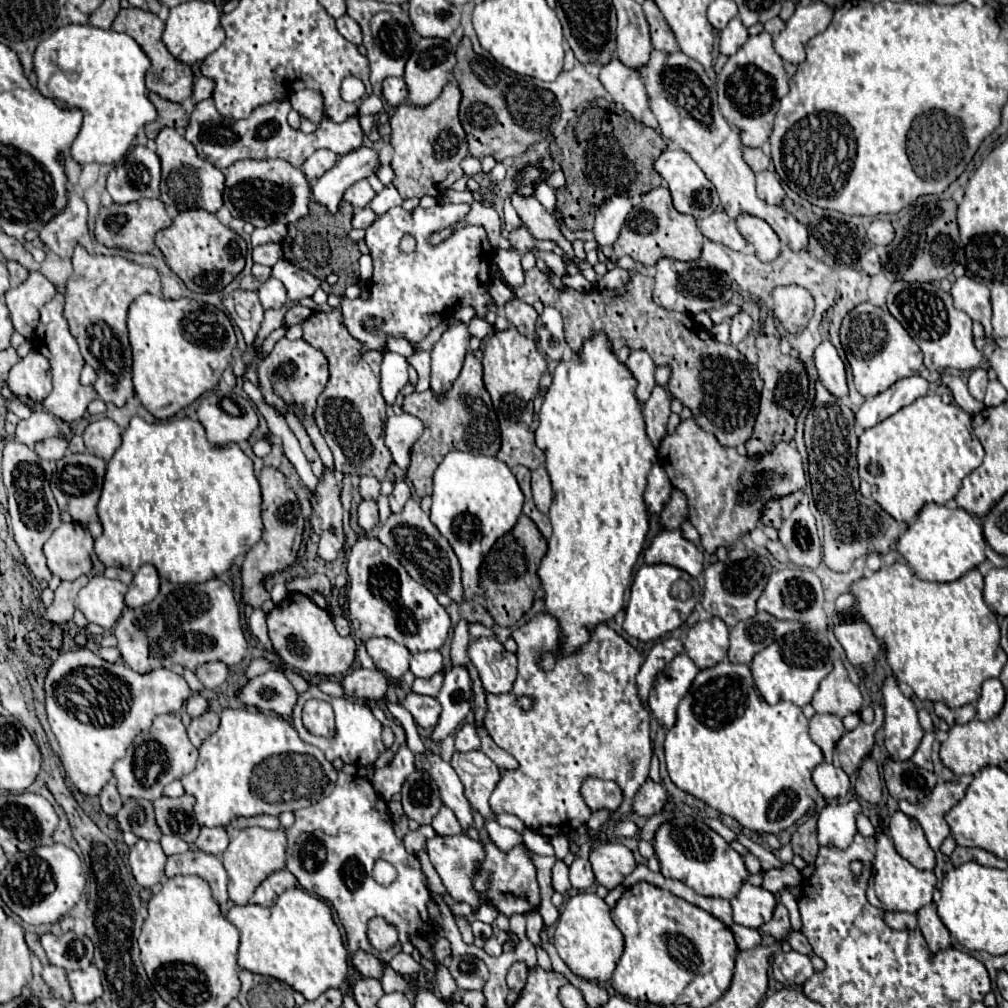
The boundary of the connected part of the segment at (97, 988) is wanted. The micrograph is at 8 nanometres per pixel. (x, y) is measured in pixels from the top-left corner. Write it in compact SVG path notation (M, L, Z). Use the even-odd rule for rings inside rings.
M91 964L85 970L75 970L69 972L69 984L73 990L73 998L81 1004L89 1004L95 998L99 998L103 994L103 986L101 986L101 972L97 970L95 964Z

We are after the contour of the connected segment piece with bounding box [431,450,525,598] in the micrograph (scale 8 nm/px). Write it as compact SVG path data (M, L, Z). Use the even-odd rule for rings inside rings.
M451 450L435 470L431 498L431 522L437 526L441 536L449 540L459 558L465 594L469 598L481 596L477 568L495 540L513 528L523 508L525 498L513 472L497 456L475 456Z

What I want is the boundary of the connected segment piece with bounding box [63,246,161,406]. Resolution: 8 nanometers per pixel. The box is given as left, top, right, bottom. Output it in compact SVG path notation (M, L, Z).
M77 246L73 252L73 274L67 280L67 290L65 290L65 310L63 316L69 322L69 330L79 342L81 354L87 364L91 364L97 372L97 382L95 390L99 392L103 402L111 402L115 406L123 406L127 398L133 394L133 382L131 382L131 346L127 340L127 328L125 328L125 318L127 318L127 308L129 304L141 296L141 294L157 294L161 296L161 280L155 268L149 266L139 266L123 256L101 256L101 254L87 254L85 248Z

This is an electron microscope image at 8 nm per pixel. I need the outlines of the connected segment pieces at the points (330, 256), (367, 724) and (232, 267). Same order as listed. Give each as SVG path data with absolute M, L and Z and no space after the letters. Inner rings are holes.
M341 202L339 210L335 214L329 214L321 206L313 206L311 212L303 218L299 218L295 224L289 224L289 232L281 242L283 256L289 260L293 266L313 272L313 276L325 278L329 272L339 274L339 282L335 286L325 284L325 292L333 292L341 296L345 292L347 284L353 284L359 280L359 252L347 238L351 230L351 218L353 218L353 206L349 202Z
M309 686L307 692L299 694L299 702L291 714L291 722L293 722L293 728L297 730L297 734L301 736L303 742L311 744L311 746L317 746L319 750L323 750L325 758L327 760L335 760L335 758L341 758L345 762L351 762L351 764L359 764L359 766L369 766L375 762L375 758L385 750L383 746L383 738L381 738L381 722L373 716L371 708L365 706L365 704L357 704L357 702L351 702L347 698L333 698L333 696L327 696L323 694L317 686ZM311 698L319 698L319 700L327 700L331 706L333 706L333 712L335 712L335 728L337 728L337 736L327 740L327 738L321 738L321 736L313 736L301 722L301 710L303 710L303 704Z
M193 208L193 210L183 210L173 218L173 224L161 232L157 232L155 236L155 244L157 248L163 252L167 266L185 282L185 286L193 292L219 292L223 290L245 266L245 256L247 256L247 244L245 240L233 232L229 226L221 224L219 218L207 210L201 208Z

